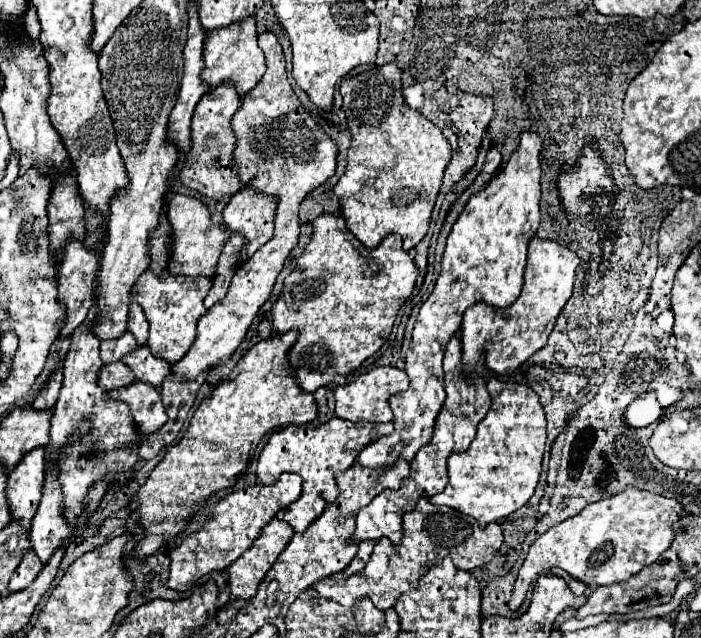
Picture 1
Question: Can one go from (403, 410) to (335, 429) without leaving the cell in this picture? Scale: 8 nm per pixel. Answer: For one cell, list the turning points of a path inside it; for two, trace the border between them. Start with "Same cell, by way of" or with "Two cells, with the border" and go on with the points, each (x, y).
Two cells, with the border (392, 435), (395, 430), (393, 423)

